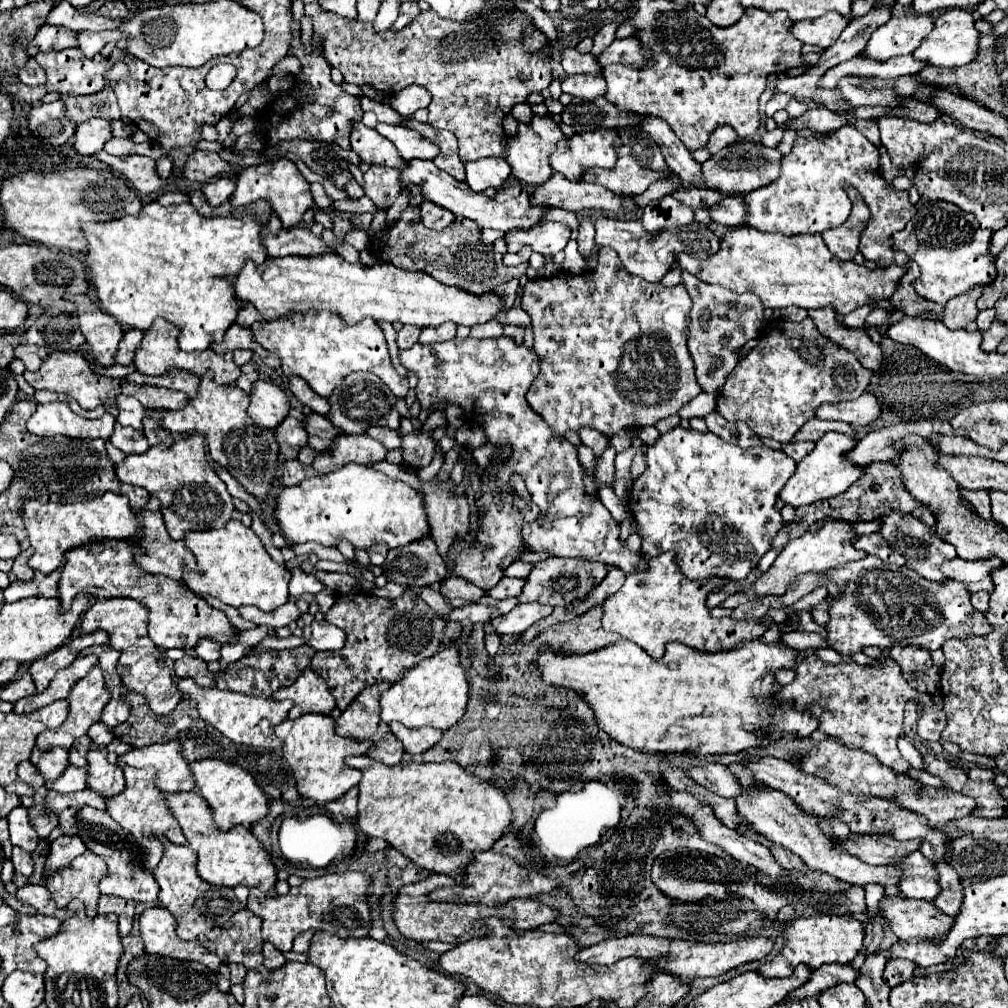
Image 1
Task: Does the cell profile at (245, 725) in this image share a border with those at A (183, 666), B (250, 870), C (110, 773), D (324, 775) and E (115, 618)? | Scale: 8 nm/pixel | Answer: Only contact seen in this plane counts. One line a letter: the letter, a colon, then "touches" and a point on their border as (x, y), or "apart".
A: touches (196, 683)
B: apart
C: apart
D: touches (279, 739)
E: touches (179, 688)

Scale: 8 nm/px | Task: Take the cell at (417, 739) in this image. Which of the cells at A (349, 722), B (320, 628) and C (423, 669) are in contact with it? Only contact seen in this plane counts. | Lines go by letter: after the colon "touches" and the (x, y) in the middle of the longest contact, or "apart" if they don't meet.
A: touches (395, 738)
B: apart
C: touches (414, 727)

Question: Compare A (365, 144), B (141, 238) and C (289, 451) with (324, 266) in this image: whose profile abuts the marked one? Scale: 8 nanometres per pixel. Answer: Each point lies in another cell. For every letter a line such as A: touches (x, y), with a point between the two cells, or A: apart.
A: apart
B: touches (239, 272)
C: apart

